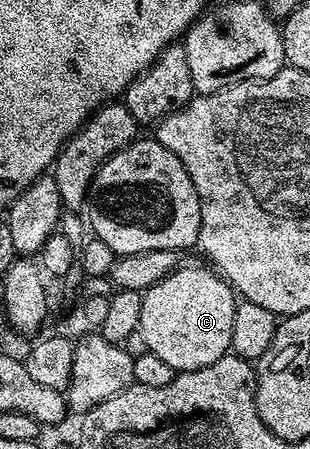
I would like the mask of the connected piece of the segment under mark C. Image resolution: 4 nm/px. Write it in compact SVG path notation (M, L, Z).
M184 264L153 288L142 291L138 330L145 336L147 353L165 360L176 372L209 368L231 349L237 295L222 274L202 265Z

